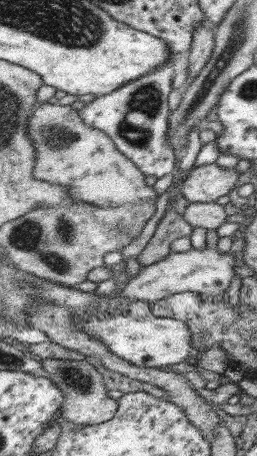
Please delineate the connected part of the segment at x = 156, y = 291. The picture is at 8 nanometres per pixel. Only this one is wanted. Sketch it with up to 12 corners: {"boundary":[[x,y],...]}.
{"boundary":[[171,252],[120,290],[130,302],[186,291],[224,299],[236,255]]}

